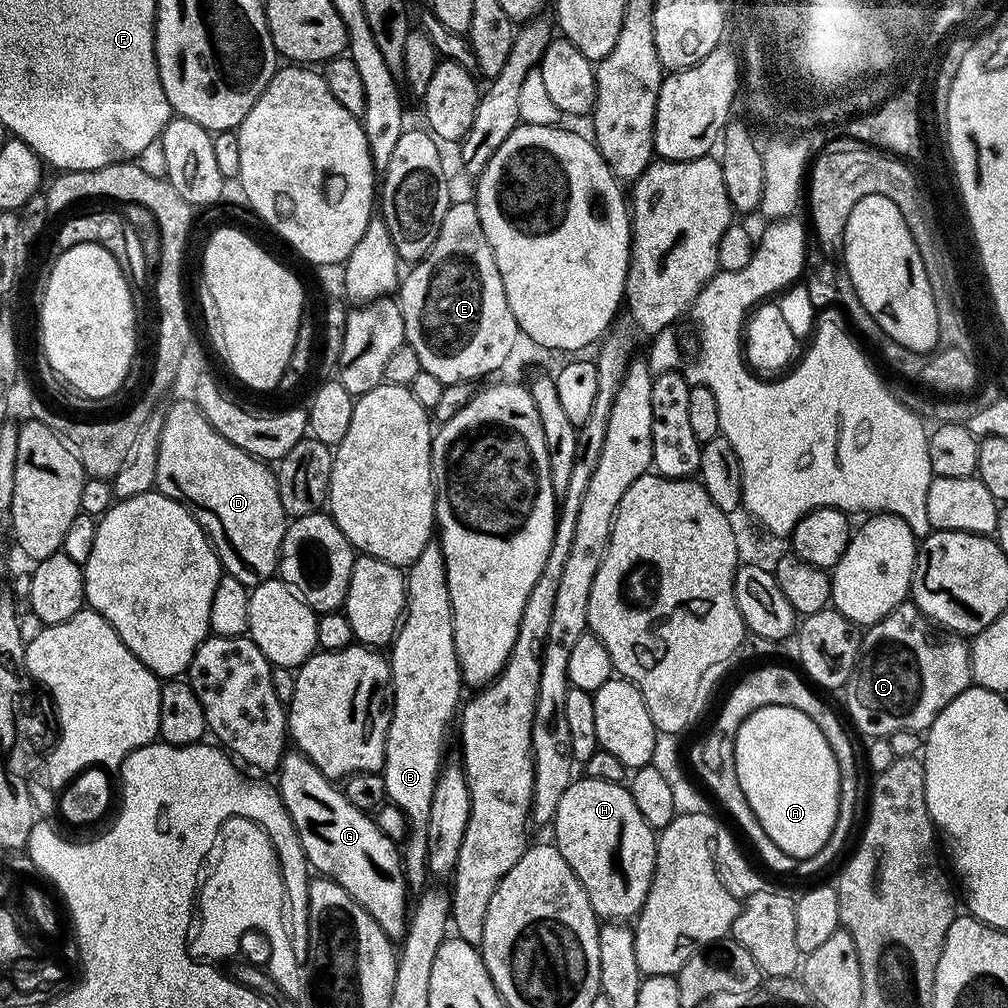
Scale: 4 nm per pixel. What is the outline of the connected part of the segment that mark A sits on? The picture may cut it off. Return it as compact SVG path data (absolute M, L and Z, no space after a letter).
M766 706L762 710L754 710L754 714L750 714L736 732L736 773L744 791L744 803L750 806L764 835L772 839L772 845L779 852L798 861L818 854L818 850L826 846L840 809L838 762L822 730L818 730L802 710L794 710L790 706Z

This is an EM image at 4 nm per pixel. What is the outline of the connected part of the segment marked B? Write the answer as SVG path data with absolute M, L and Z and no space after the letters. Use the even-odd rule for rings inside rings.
M430 542L418 554L414 563L406 569L408 585L408 606L404 609L404 619L396 629L390 645L390 663L392 665L392 717L390 730L386 738L386 758L382 775L384 777L384 795L391 803L398 806L409 825L416 830L409 831L402 844L404 872L409 885L423 885L429 875L427 865L427 834L424 829L430 818L430 804L434 797L435 784L438 782L442 765L445 763L444 739L448 736L448 723L453 723L461 707L460 663L454 646L454 626L452 625L452 603L446 578L446 562L439 543Z

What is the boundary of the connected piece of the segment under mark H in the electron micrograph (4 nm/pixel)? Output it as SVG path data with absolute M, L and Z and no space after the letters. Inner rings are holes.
M587 778L573 779L566 794L562 794L562 802L558 802L550 831L556 835L554 843L562 858L566 858L566 866L570 866L578 882L582 882L590 898L590 906L601 921L624 922L639 913L640 907L646 902L646 894L650 890L650 882L656 869L657 833L648 825L646 818L642 818L634 798L624 784Z

